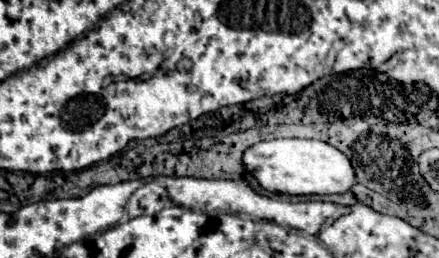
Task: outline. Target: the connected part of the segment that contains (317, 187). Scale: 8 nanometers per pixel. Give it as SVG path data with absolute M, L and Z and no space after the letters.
M272 139L272 141L256 143L244 151L244 165L260 181L264 189L284 195L338 195L352 191L356 183L352 161L340 149L318 139Z

